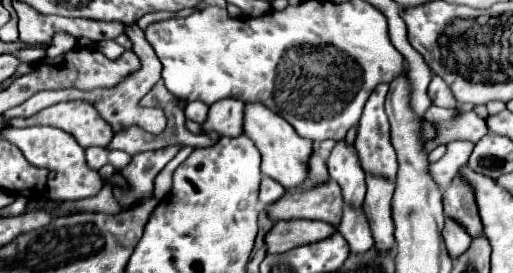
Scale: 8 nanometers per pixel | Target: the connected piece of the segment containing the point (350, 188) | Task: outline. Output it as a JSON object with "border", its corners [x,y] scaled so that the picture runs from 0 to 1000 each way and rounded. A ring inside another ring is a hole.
{"border":[[[671,516],[655,524],[639,575],[639,626],[667,685],[671,744],[686,751],[686,766],[706,766],[713,722],[713,634],[702,619],[690,538],[678,538]]]}

